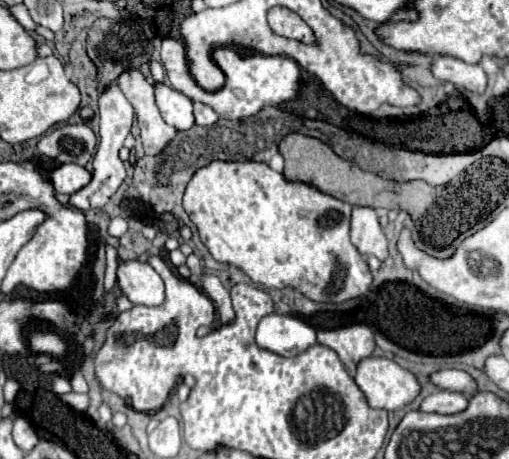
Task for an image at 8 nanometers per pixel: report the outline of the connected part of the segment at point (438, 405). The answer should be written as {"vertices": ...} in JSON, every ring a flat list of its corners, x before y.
{"vertices":[[436,391,432,395,428,395,422,403,420,403,420,411,424,413,458,413,464,411,464,407,468,405,468,397,460,395,460,393,450,393,450,391]]}

